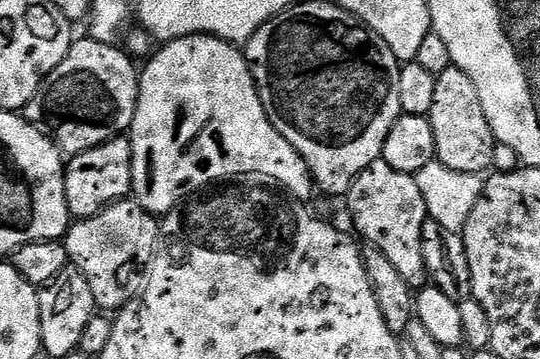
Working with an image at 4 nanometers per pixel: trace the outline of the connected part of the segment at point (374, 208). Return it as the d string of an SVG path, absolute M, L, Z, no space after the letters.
M382 160L377 161L365 168L361 176L357 176L345 196L345 202L348 212L351 213L351 222L355 225L354 233L359 238L366 245L381 251L397 267L397 273L412 290L418 292L428 285L423 226L429 221L429 215L425 196L421 196L421 188L415 175L397 172L397 168L389 168L389 164Z

